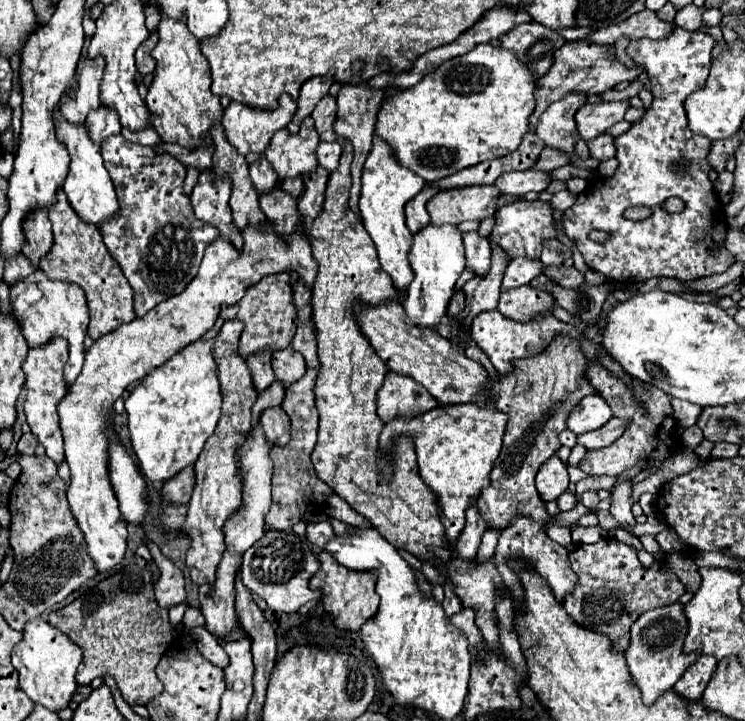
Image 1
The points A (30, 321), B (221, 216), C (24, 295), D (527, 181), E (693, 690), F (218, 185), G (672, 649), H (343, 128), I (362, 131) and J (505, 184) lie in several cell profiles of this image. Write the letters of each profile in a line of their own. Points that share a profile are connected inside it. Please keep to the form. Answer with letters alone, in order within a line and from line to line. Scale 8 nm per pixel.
A C
B F
D J
E
G
H I

